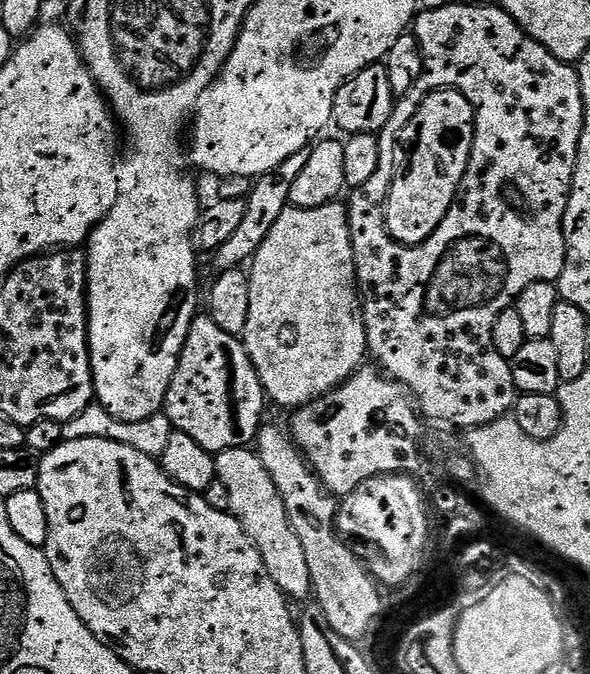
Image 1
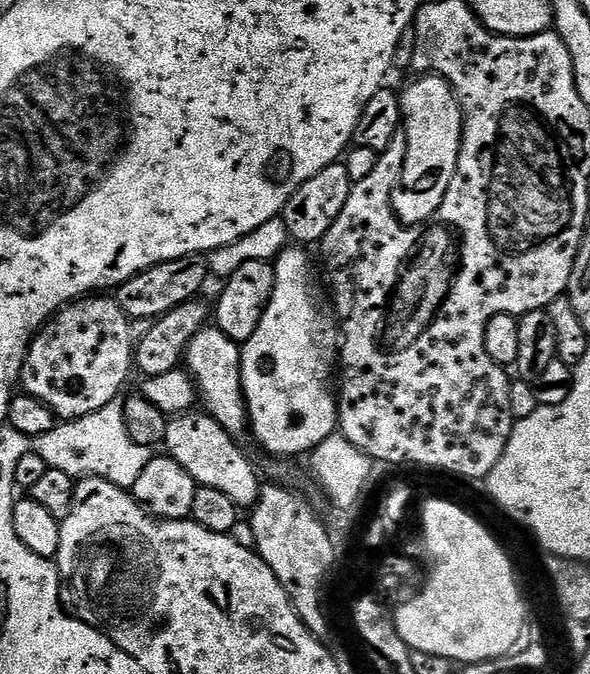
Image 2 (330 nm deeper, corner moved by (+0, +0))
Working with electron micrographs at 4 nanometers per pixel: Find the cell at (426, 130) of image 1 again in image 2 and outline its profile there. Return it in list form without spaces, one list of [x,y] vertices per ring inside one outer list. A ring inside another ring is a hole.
[[[424,74],[399,93],[402,130],[406,134],[400,183],[392,192],[392,209],[403,224],[415,226],[429,220],[442,206],[456,173],[464,141],[464,111],[455,91],[443,76]]]

